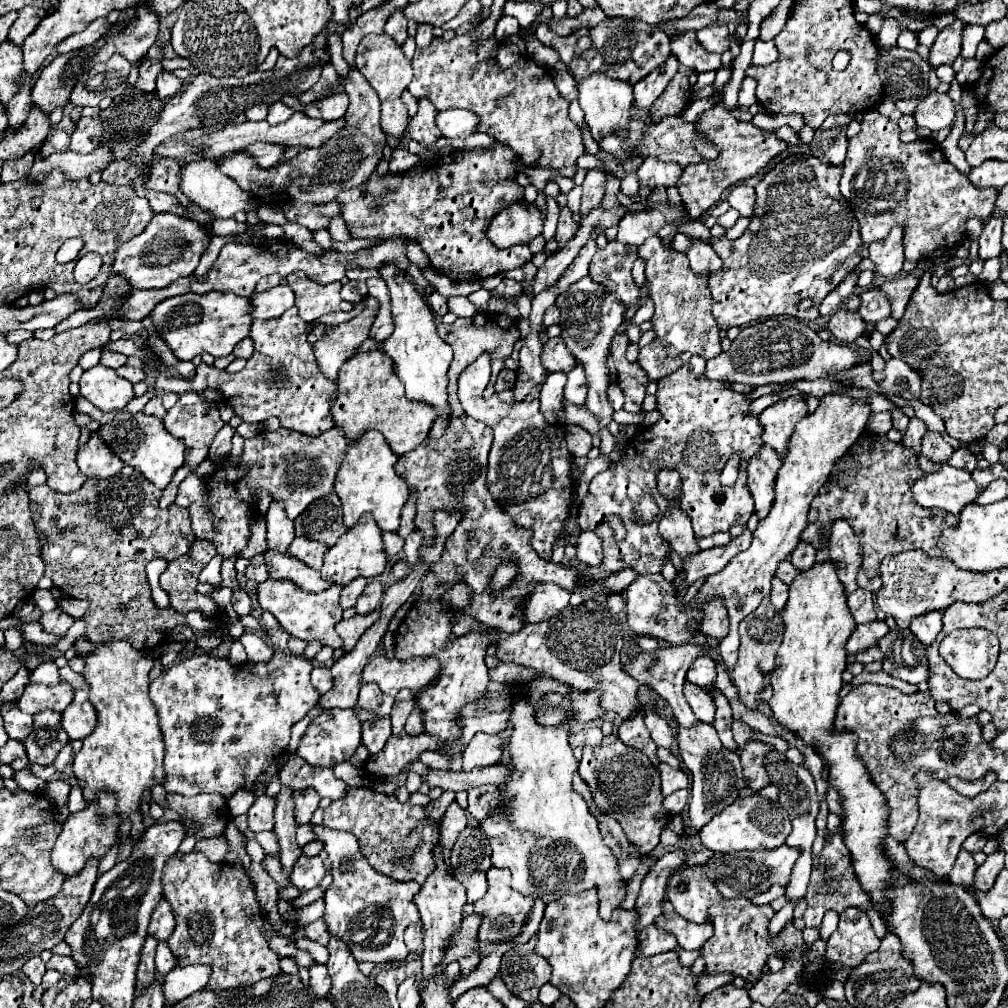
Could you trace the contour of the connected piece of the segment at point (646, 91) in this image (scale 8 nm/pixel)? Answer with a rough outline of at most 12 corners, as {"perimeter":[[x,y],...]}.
{"perimeter":[[678,58],[634,86],[634,106],[648,110],[674,78]]}

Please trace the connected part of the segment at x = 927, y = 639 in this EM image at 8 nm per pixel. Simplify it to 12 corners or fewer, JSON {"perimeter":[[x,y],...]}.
{"perimeter":[[942,612],[912,620],[910,630],[928,646],[942,630]]}

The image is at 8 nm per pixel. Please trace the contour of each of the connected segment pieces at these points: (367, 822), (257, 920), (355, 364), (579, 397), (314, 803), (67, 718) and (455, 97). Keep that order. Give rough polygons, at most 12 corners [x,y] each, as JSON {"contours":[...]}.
{"contours":[[[350,788],[324,824],[352,832],[372,868],[398,882],[436,870],[426,808]],[[200,852],[162,872],[180,966],[208,988],[280,974],[243,869]],[[384,350],[340,368],[336,426],[374,428],[402,456],[426,440],[436,410],[408,400]],[[584,366],[568,372],[564,398],[584,406],[588,386]],[[298,790],[294,798],[294,820],[308,824],[318,808],[316,790]],[[92,702],[72,704],[62,728],[72,740],[84,740],[96,728]],[[498,40],[416,48],[410,94],[478,114],[526,164],[576,166],[582,132],[532,58]]]}

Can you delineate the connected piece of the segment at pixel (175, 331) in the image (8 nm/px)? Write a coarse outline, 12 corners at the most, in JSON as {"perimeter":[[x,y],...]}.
{"perimeter":[[184,294],[148,316],[178,360],[232,354],[250,300]]}

